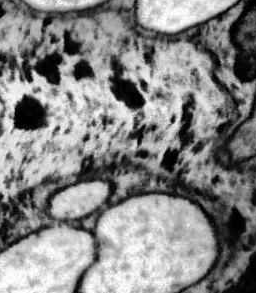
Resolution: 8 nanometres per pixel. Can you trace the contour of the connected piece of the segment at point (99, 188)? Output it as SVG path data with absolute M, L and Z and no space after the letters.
M84 180L54 192L44 208L46 216L56 222L78 222L94 210L106 206L112 194L112 184L106 180Z

